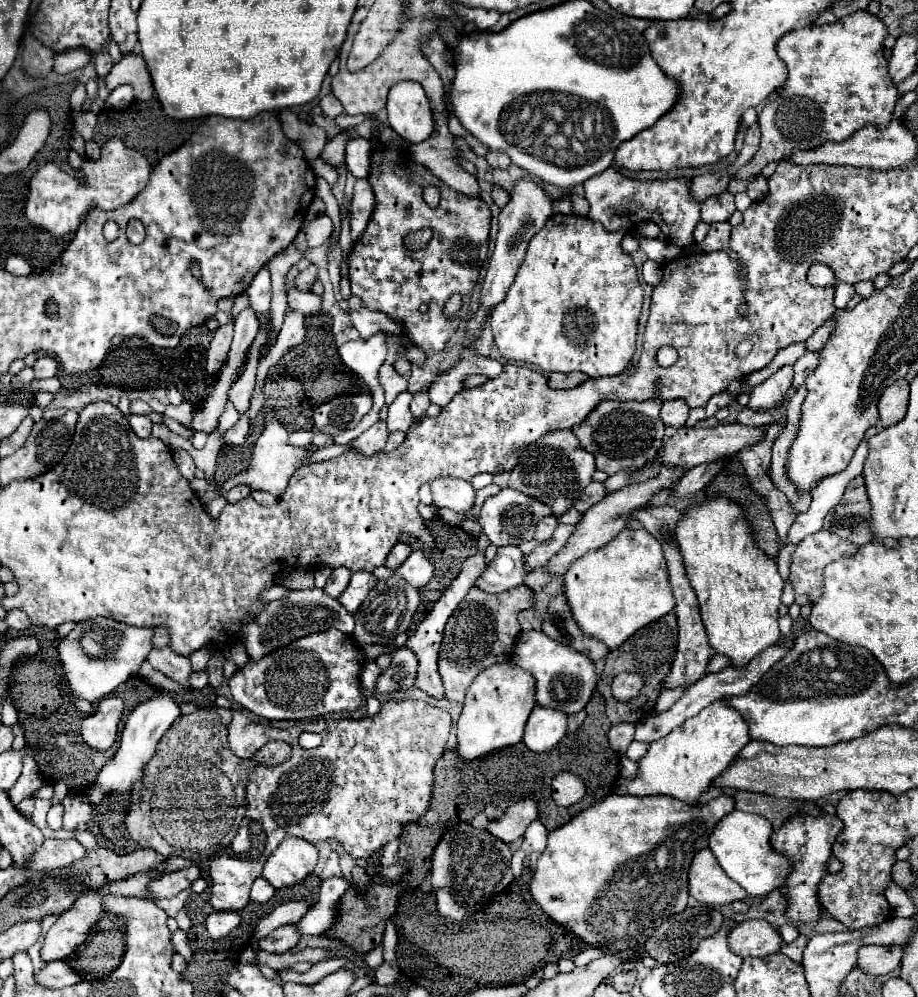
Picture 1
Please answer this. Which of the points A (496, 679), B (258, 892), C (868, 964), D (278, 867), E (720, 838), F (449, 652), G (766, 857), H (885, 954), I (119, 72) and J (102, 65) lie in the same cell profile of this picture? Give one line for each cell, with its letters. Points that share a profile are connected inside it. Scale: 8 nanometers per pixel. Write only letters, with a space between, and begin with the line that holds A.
A
B
C H
D
E G
F
I
J

